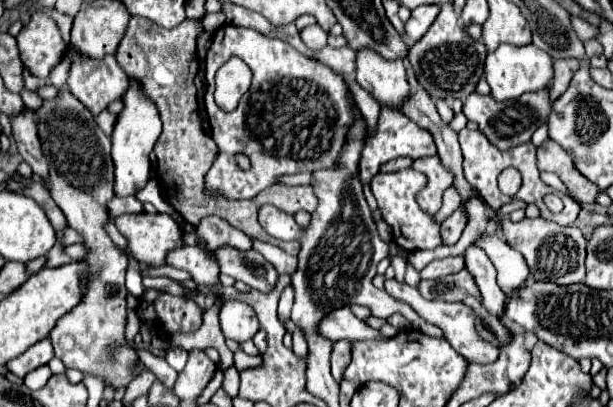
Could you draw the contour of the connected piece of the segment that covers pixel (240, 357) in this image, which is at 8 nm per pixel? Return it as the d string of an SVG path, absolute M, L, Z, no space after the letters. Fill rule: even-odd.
M242 350L234 353L234 366L239 371L247 368L256 368L257 365L261 365L261 357L247 355Z

